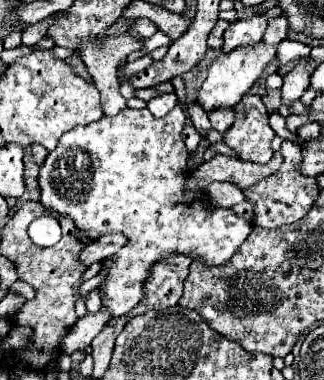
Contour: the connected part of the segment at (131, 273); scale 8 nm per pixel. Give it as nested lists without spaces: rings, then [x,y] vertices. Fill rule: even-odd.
[[[176,106],[164,118],[154,118],[148,108],[132,110],[124,108],[116,116],[104,116],[98,122],[76,126],[66,132],[56,150],[52,150],[46,162],[40,168],[40,190],[42,190],[42,206],[50,208],[62,216],[70,216],[78,232],[88,240],[98,240],[104,234],[124,234],[126,244],[118,254],[112,256],[112,264],[108,266],[108,278],[98,286],[102,292],[102,308],[110,312],[108,324],[124,314],[128,314],[144,296],[146,278],[150,276],[150,268],[172,254],[186,254],[194,260],[204,262],[206,266],[222,266],[226,264],[234,252],[242,246],[242,242],[252,232],[252,224],[244,218],[236,216],[232,208],[224,208],[218,212],[208,200],[204,192],[190,192],[186,188],[188,180],[188,150],[180,138],[184,126],[184,112]]]

